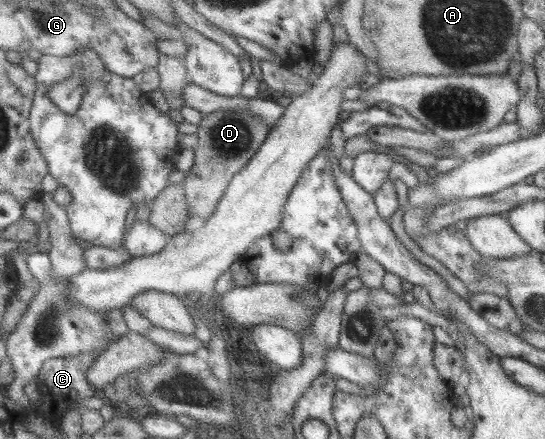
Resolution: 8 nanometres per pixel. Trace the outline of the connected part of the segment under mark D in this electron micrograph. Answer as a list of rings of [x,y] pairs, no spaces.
[[[220,109],[216,113],[203,116],[202,123],[197,129],[196,161],[184,180],[190,205],[190,219],[195,217],[206,222],[206,219],[216,213],[218,203],[229,189],[232,179],[249,165],[268,139],[270,131],[271,128],[262,119],[252,115],[248,109],[240,111]]]

